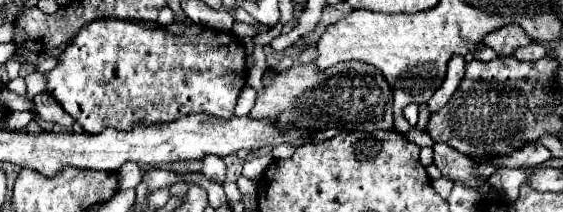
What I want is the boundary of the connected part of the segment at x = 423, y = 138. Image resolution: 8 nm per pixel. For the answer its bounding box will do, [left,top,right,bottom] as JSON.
[404,127,434,147]

